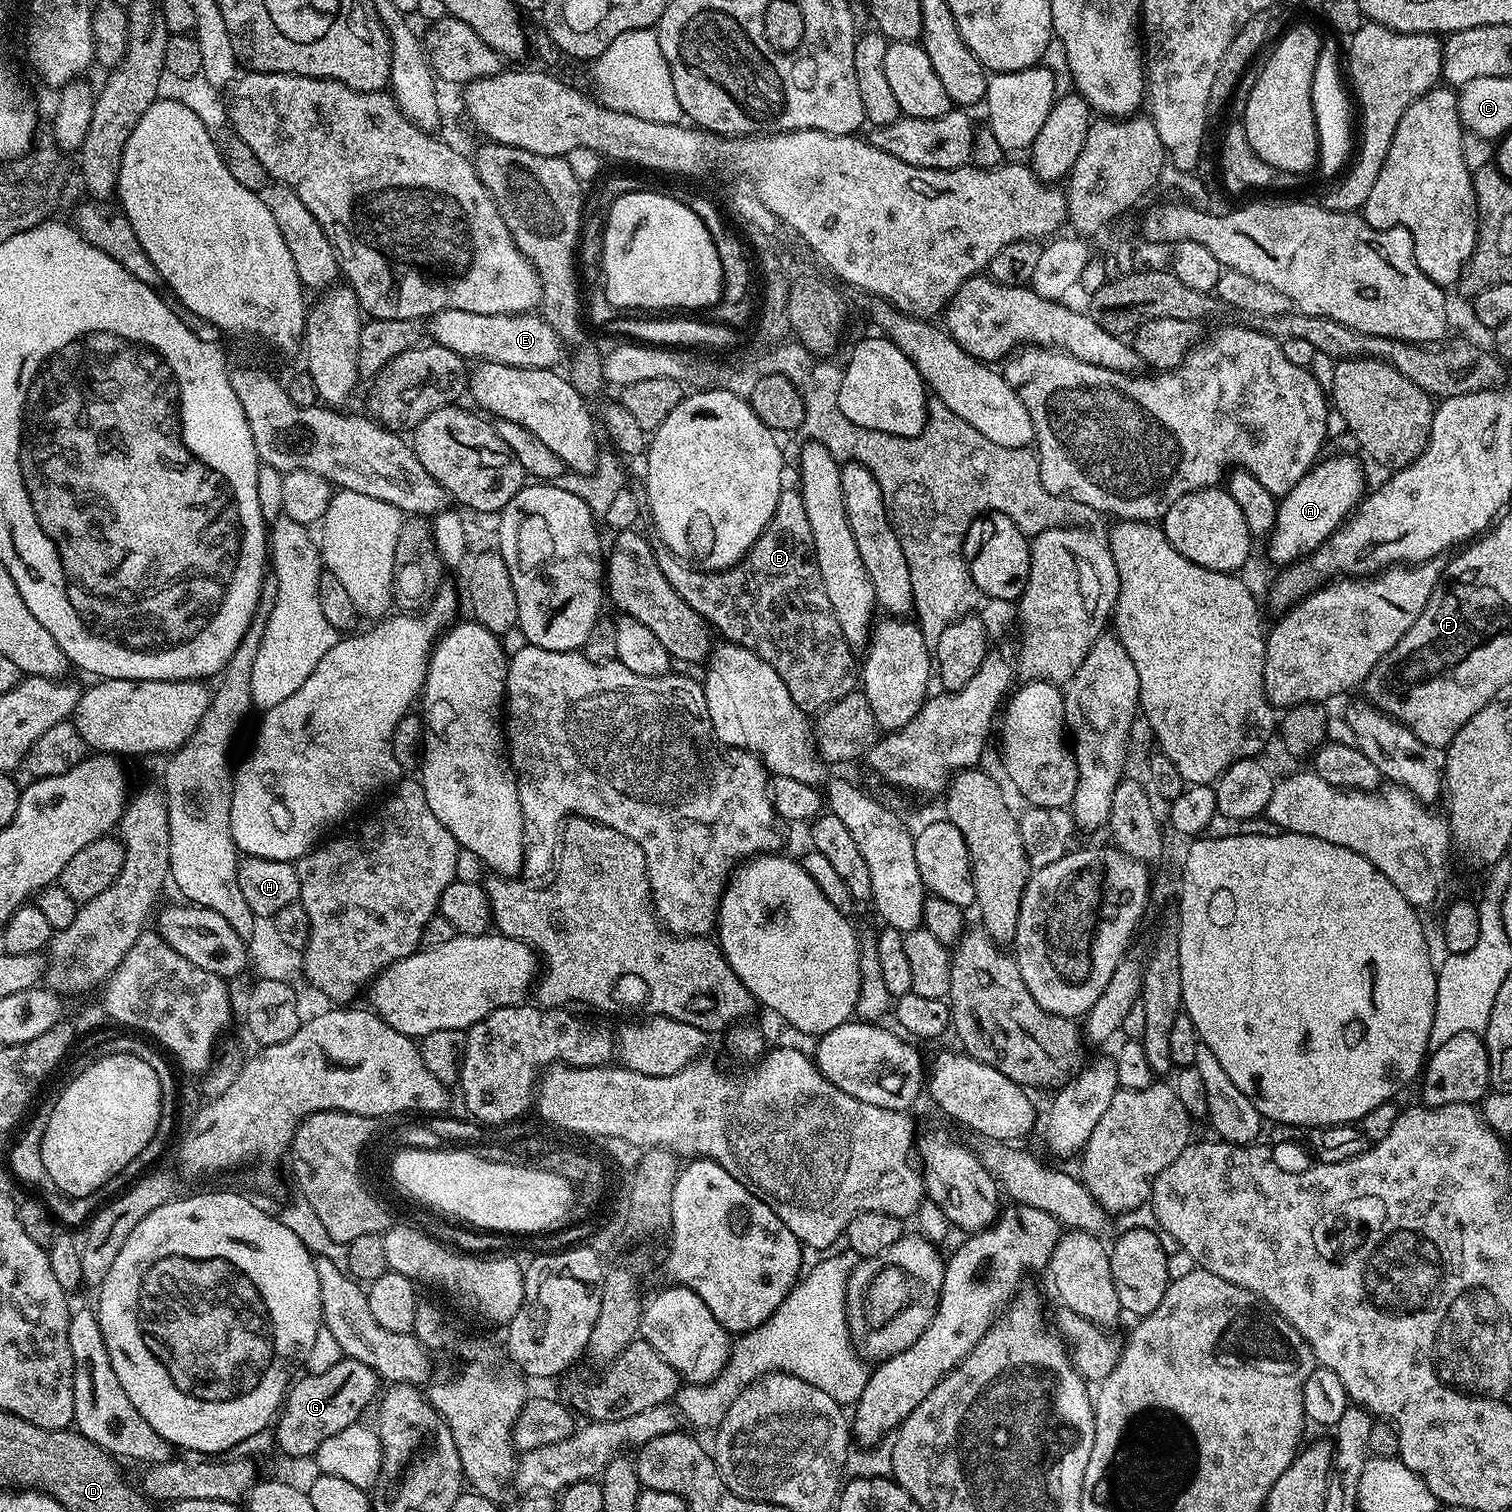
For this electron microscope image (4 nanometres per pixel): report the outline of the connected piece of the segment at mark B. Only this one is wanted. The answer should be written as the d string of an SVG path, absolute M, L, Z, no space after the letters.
M785 487L778 498L778 506L754 546L734 566L720 572L693 566L673 554L665 544L654 548L658 570L666 574L666 582L674 586L678 598L690 606L707 624L720 632L729 644L737 644L746 650L754 650L758 658L770 662L778 670L778 678L786 682L790 698L806 713L816 714L828 707L833 700L840 700L858 688L858 656L846 642L838 618L834 618L834 606L826 598L826 586L822 586L822 574L818 570L814 534L806 519L806 505L802 494L795 487Z

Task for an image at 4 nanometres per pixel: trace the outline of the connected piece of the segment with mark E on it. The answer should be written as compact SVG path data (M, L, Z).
M442 310L430 318L431 339L476 362L498 362L519 368L551 368L564 356L566 345L540 314L470 314L470 310Z

